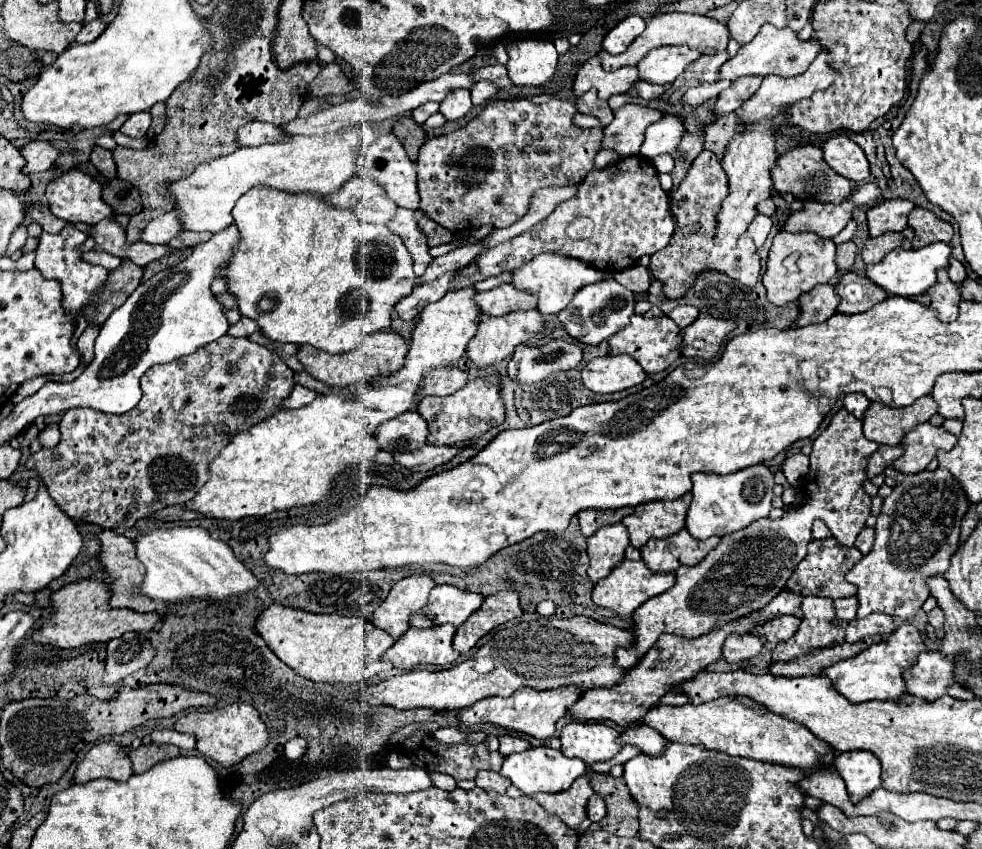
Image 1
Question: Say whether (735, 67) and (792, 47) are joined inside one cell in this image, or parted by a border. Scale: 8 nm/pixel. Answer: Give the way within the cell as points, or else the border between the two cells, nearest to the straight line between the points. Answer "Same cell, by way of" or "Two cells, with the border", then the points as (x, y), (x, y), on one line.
Same cell, by way of (759, 61)

